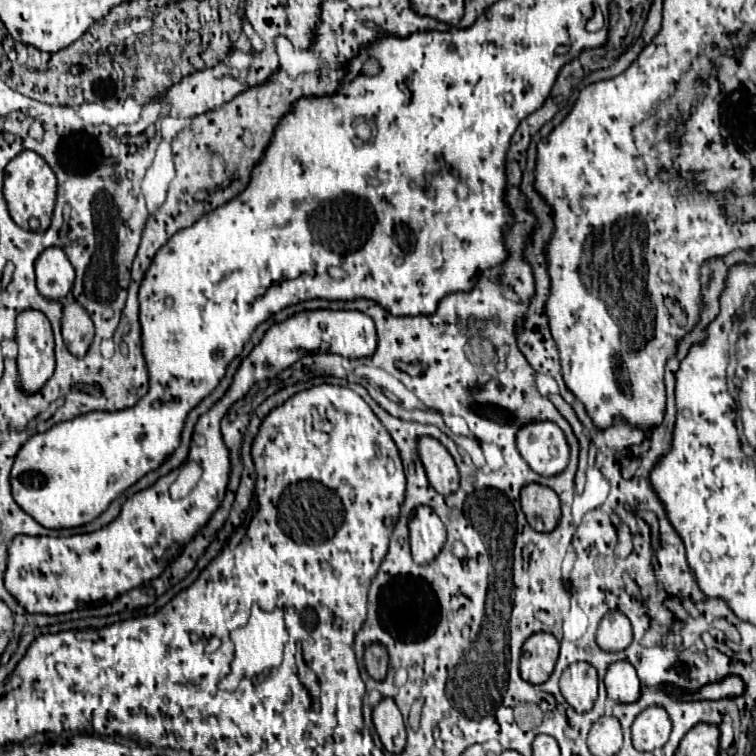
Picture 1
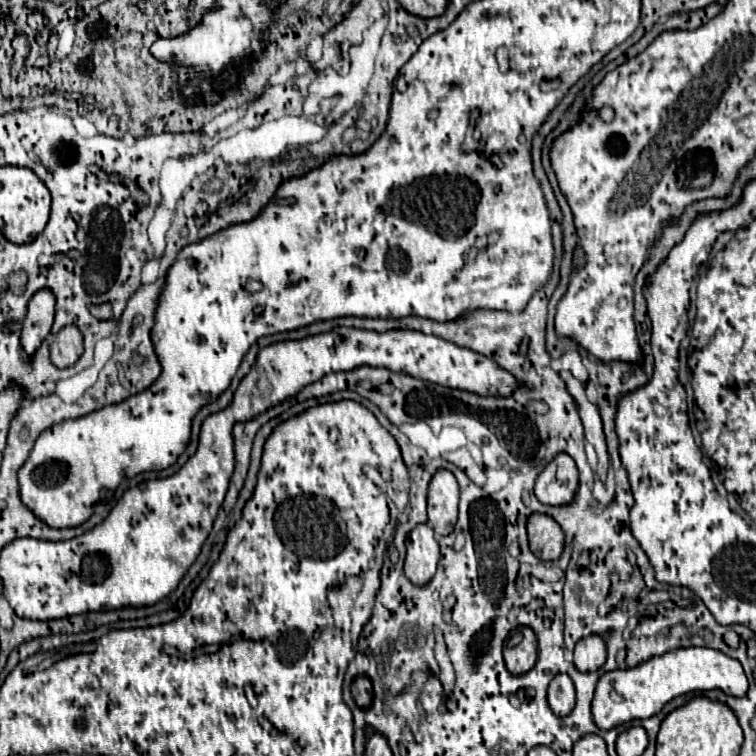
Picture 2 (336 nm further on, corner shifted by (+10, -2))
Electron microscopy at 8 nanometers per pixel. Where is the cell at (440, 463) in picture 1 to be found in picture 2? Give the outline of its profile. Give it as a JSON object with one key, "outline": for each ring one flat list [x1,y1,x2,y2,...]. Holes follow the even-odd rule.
{"outline":[[440,470,428,488,428,524,438,536,448,536,458,520,458,482,452,472]]}

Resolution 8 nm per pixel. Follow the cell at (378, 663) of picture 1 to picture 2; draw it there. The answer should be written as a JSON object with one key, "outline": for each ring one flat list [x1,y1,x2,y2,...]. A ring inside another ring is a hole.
{"outline":[[358,676,352,684,352,696,360,708,370,706,372,704,372,682,366,676]]}

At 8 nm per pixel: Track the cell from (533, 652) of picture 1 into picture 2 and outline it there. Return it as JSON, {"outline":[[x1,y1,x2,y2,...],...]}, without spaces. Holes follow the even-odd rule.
{"outline":[[514,628,504,644,504,662,512,674,528,672,538,658,538,640,532,628]]}

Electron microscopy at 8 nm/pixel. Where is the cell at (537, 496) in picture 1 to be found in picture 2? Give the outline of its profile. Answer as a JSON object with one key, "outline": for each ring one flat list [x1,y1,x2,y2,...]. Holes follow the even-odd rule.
{"outline":[[532,514,528,518,530,550,544,562,558,560,564,550,564,532,546,514]]}

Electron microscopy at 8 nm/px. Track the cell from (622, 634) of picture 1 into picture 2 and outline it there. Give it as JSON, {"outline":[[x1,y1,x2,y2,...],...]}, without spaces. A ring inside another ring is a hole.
{"outline":[[586,636,574,648,574,666,580,672,596,672,606,662,606,642,600,636]]}

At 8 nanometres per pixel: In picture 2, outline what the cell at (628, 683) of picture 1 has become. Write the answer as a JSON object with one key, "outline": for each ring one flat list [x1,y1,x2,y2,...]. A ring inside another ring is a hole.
{"outline":[[680,648,668,654,656,656,626,670,604,672,598,680,594,700,592,700,592,718,598,728,610,730,630,720,644,720,658,714,666,702,672,698,694,692,694,690,722,690,730,696,744,696,748,692,748,680,742,670,742,664,736,658,722,654,712,648],[612,688,624,696,624,702,614,702,610,698]]}

